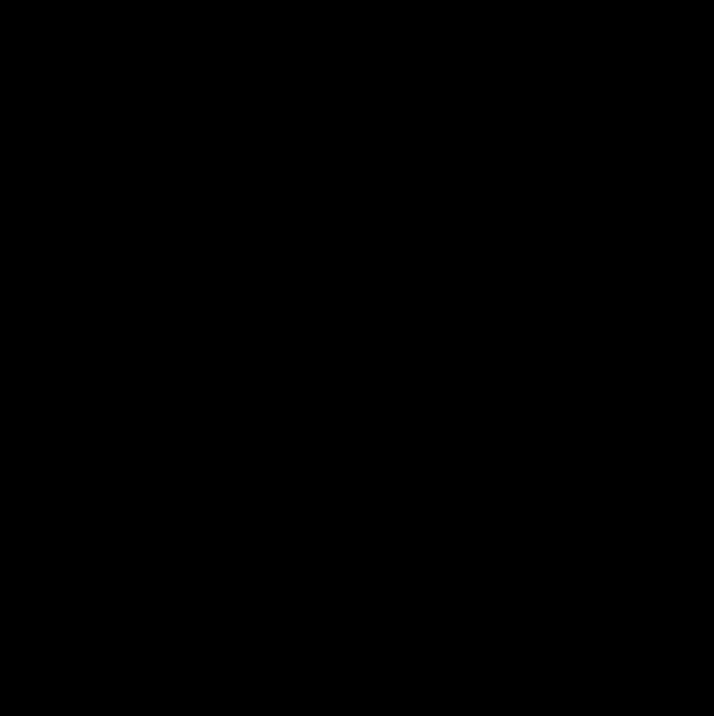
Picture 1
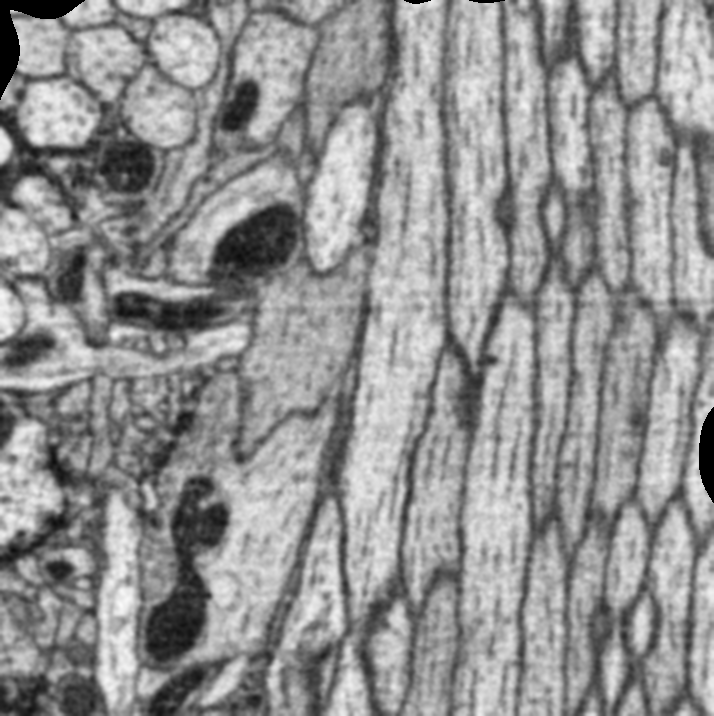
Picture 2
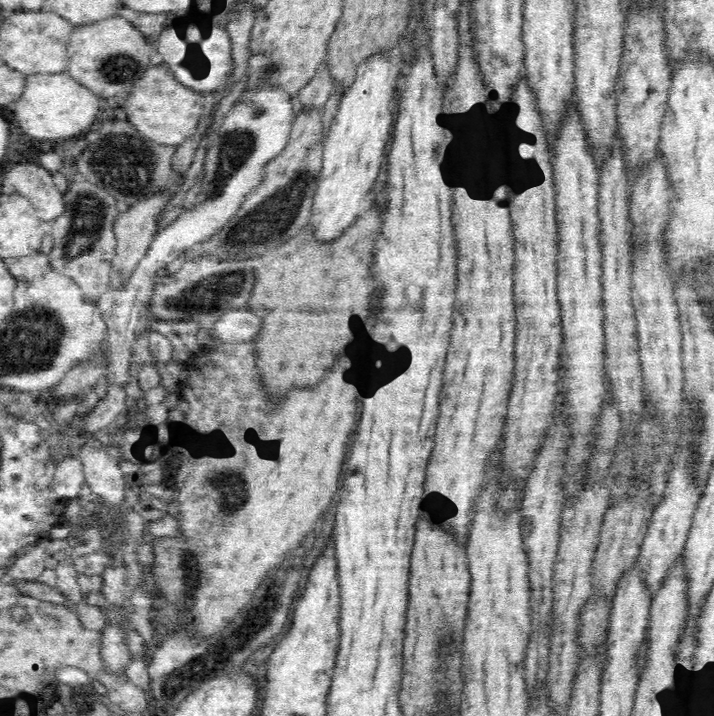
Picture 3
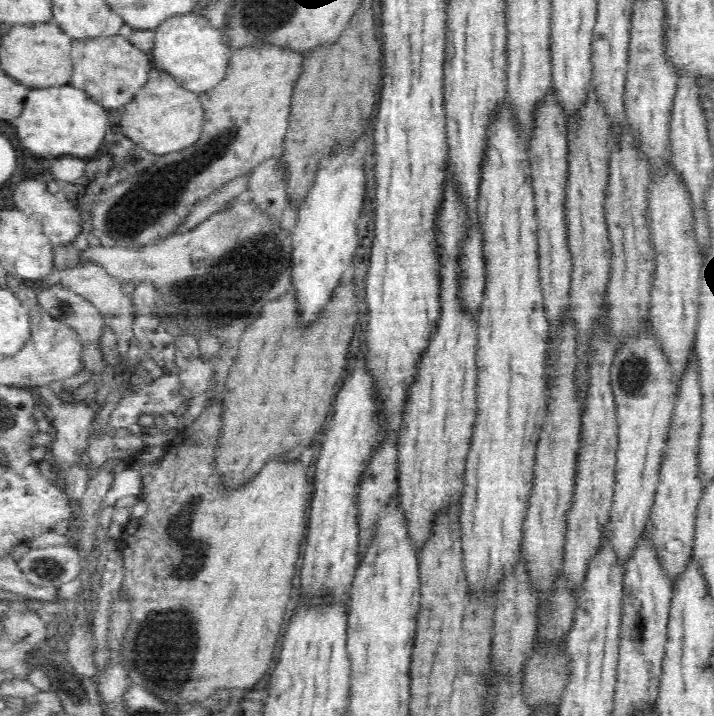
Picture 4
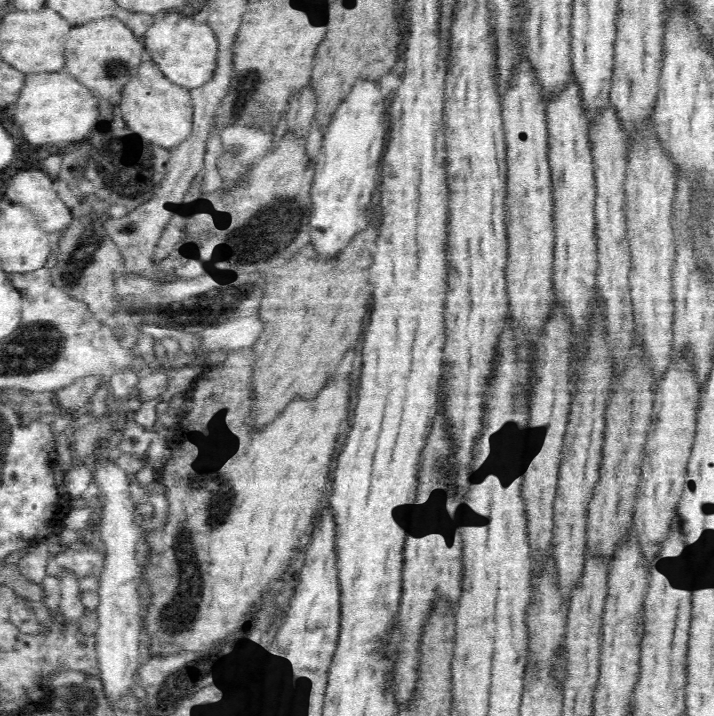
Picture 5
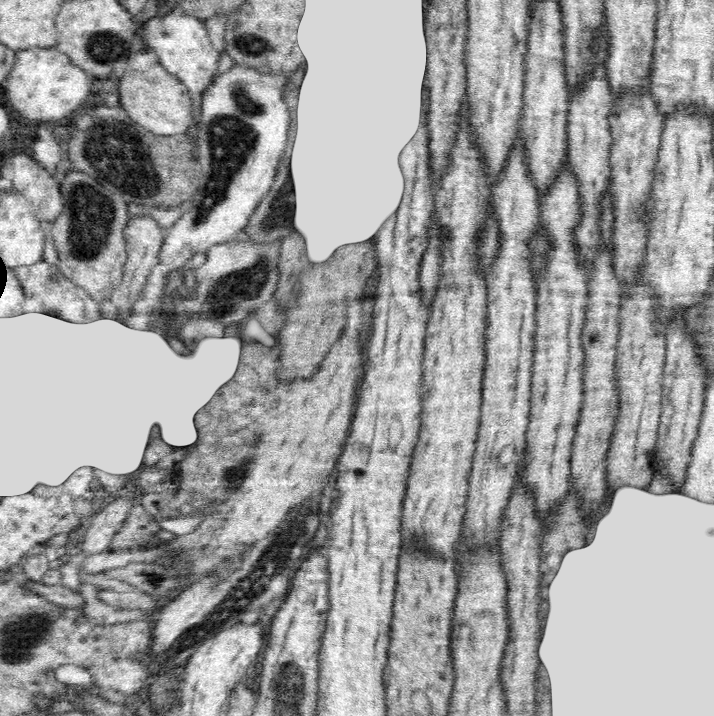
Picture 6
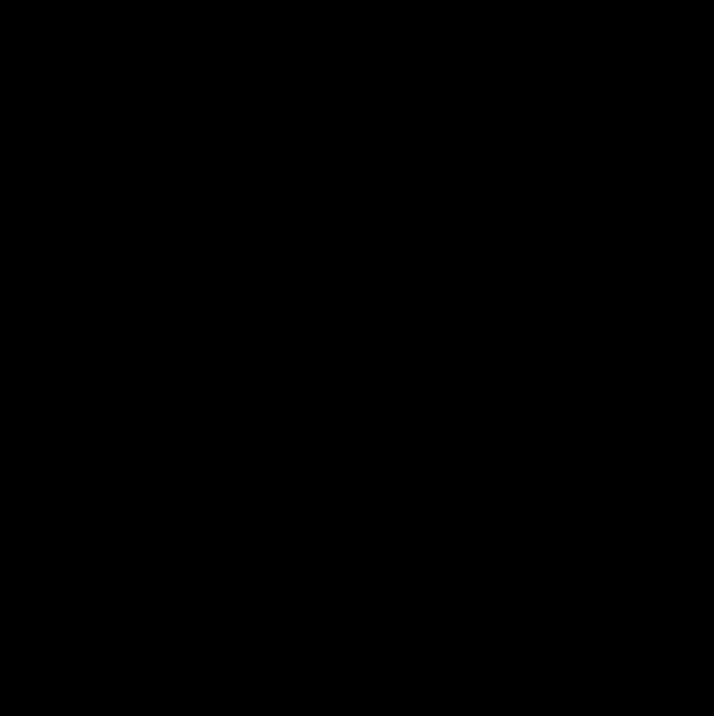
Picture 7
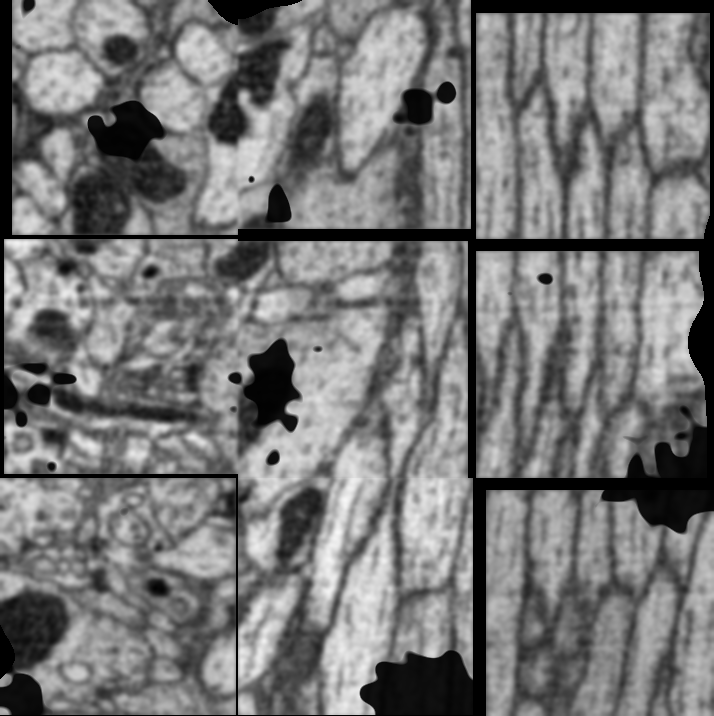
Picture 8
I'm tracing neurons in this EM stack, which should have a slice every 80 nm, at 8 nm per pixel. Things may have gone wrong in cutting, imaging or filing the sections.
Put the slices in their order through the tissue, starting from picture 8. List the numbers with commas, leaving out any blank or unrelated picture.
8, 6, 3, 5, 2, 4

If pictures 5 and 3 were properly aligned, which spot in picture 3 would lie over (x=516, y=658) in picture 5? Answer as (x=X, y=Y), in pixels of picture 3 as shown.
(x=521, y=658)

